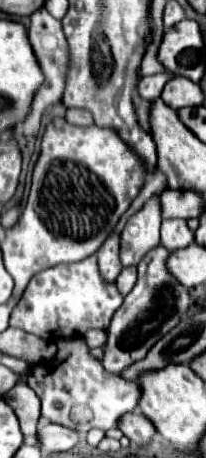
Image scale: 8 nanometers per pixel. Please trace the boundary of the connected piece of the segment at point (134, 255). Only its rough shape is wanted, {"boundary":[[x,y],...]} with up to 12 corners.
{"boundary":[[160,193],[128,219],[122,231],[124,267],[160,243]]}

